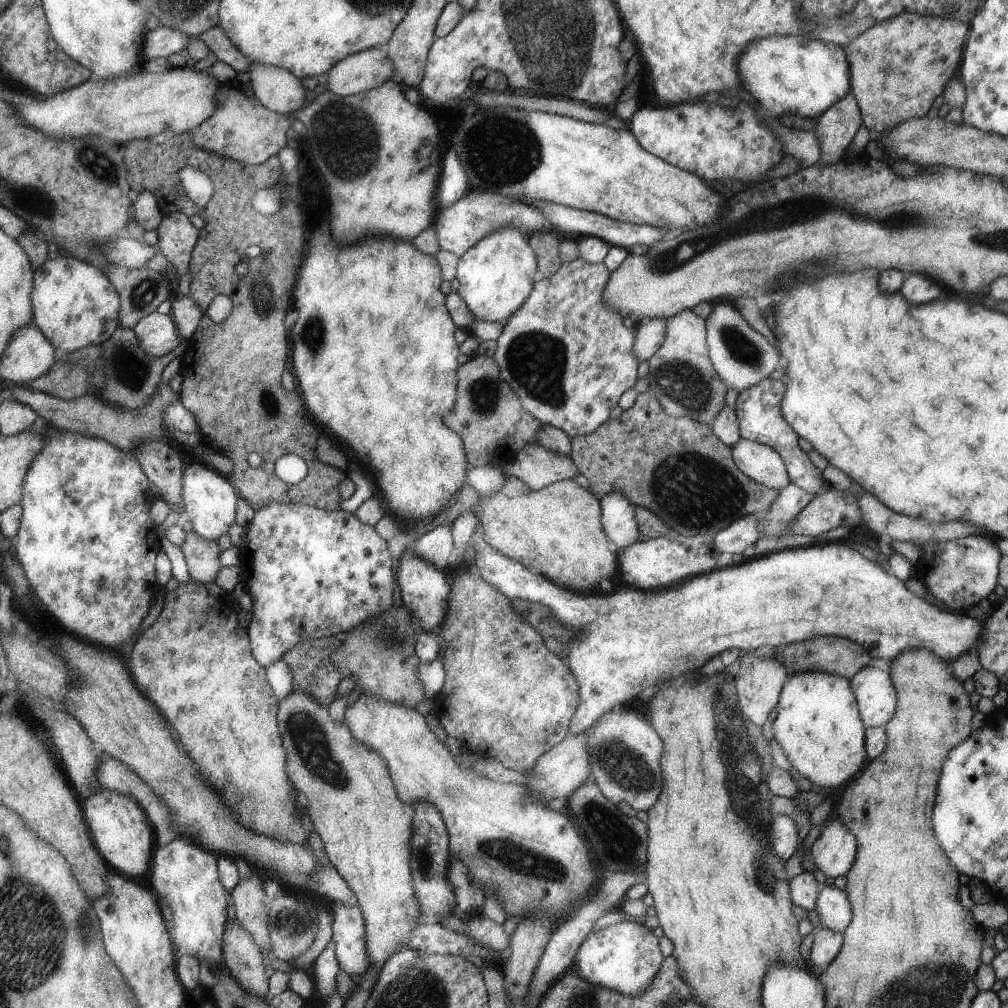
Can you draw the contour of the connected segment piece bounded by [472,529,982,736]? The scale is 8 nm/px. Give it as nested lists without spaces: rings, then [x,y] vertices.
[[[480,529],[472,538],[472,547],[478,552],[474,564],[486,581],[496,585],[511,601],[522,598],[534,604],[544,604],[550,612],[554,612],[554,616],[558,616],[558,620],[562,620],[562,624],[570,624],[570,628],[578,632],[578,636],[570,640],[570,652],[566,652],[566,663],[577,678],[581,694],[580,709],[569,726],[572,736],[589,731],[612,708],[633,704],[634,698],[643,695],[648,686],[658,687],[666,680],[692,672],[716,654],[732,648],[750,652],[762,647],[779,647],[818,637],[838,636],[857,641],[869,650],[872,657],[890,662],[912,648],[929,649],[942,660],[951,662],[966,654],[966,650],[975,650],[982,634],[982,623],[977,619],[967,617],[965,613],[940,610],[924,598],[919,598],[899,578],[882,570],[877,562],[870,562],[852,548],[842,546],[841,541],[773,551],[743,560],[740,564],[723,562],[708,574],[694,576],[682,584],[656,592],[644,592],[617,583],[612,594],[600,596],[574,594],[542,576],[536,576],[522,563],[505,557],[491,547]]]

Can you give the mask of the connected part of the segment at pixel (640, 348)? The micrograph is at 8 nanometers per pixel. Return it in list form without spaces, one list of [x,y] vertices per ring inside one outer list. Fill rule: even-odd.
[[[643,320],[637,323],[635,331],[637,332],[636,342],[634,343],[634,356],[638,360],[648,360],[654,356],[654,353],[660,348],[666,334],[666,324],[668,320]]]

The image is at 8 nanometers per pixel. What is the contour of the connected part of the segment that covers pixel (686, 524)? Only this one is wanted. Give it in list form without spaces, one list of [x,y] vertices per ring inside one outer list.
[[[652,390],[638,393],[631,408],[623,410],[618,418],[602,424],[592,434],[572,437],[569,457],[576,470],[588,479],[597,496],[622,492],[635,507],[644,506],[652,510],[678,535],[713,538],[742,516],[759,516],[769,511],[780,494],[780,490],[758,484],[746,476],[737,467],[732,449],[713,432],[710,425],[702,424],[692,416],[670,416]]]

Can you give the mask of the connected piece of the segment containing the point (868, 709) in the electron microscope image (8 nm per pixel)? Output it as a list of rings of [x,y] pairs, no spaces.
[[[864,667],[849,678],[866,730],[883,727],[893,719],[897,710],[897,689],[892,676],[878,667]]]

